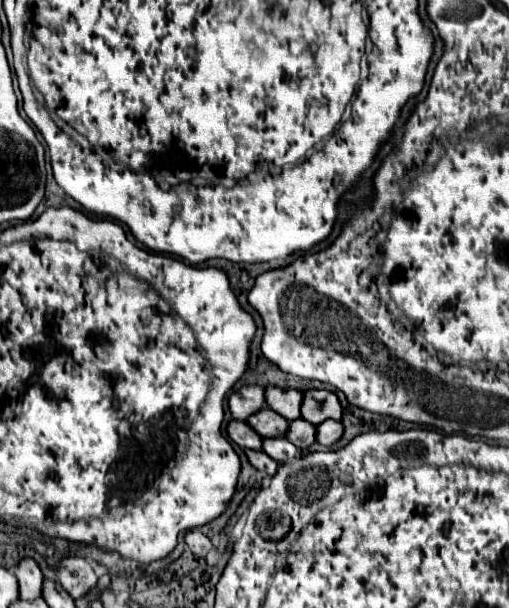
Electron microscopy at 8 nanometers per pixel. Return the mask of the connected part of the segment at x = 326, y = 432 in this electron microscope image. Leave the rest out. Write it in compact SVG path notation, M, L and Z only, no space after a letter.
M324 421L322 425L318 425L318 443L330 447L332 443L336 443L344 433L344 425L340 421Z

